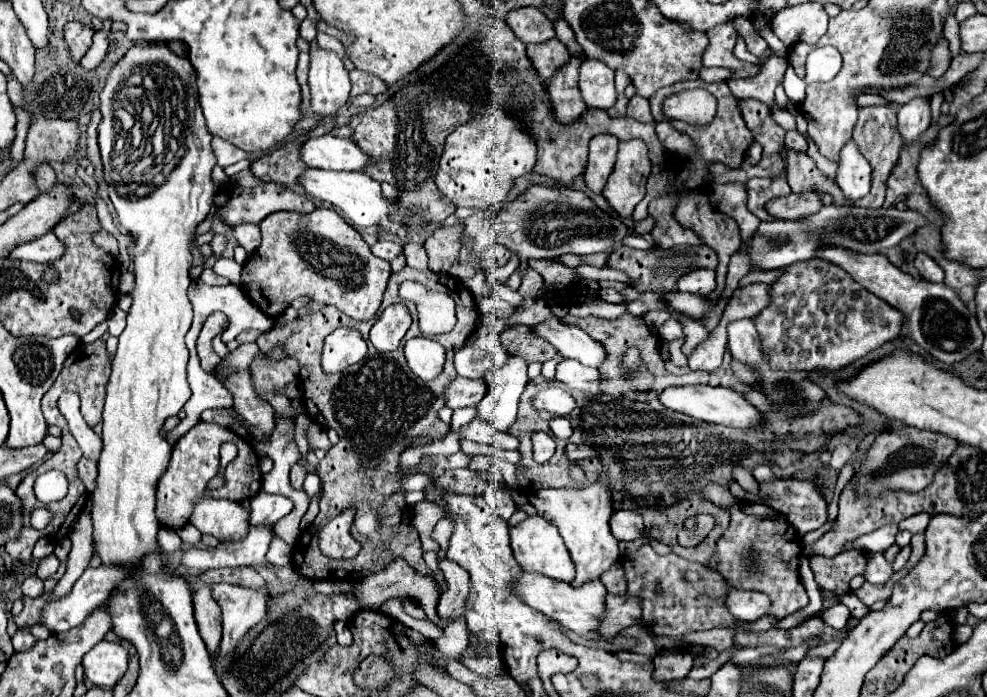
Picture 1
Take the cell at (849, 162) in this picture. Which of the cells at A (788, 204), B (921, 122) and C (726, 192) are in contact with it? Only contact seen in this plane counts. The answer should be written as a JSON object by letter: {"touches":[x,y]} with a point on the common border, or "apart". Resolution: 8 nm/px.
{"A":"apart","B":"apart","C":"apart"}

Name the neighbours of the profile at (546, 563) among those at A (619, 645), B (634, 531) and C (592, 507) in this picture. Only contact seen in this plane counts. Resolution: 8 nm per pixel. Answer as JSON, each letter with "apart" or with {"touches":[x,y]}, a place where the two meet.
{"A":{"touches":[547,576]},"B":"apart","C":{"touches":[563,542]}}

